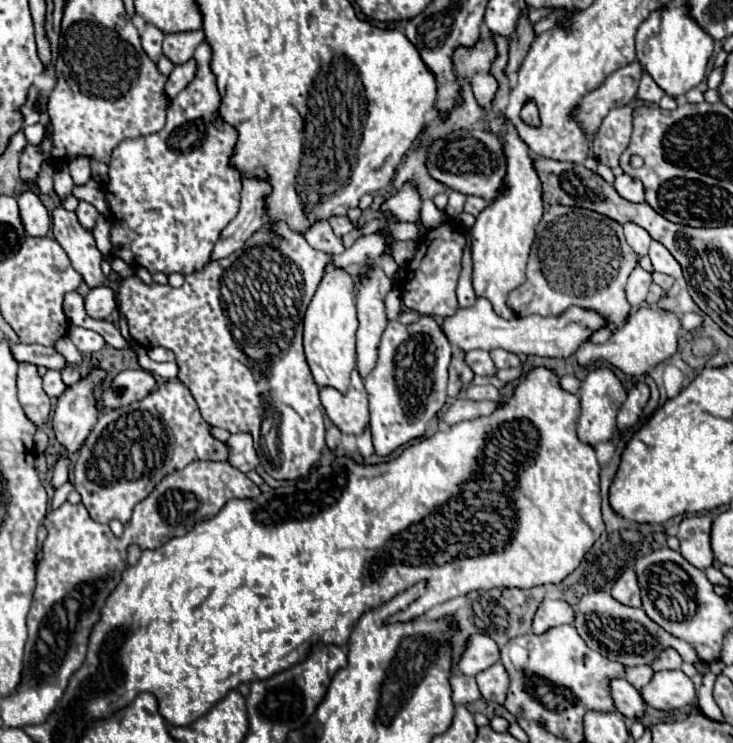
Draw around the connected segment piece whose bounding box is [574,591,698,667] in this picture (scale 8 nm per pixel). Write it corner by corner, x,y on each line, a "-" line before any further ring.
604,591
590,593
580,599
580,603
576,607
574,627
578,629
580,637
586,641
586,645
590,649
594,649
594,651
602,653
604,657
608,657
610,661
618,661
626,667
650,665
666,647
676,649
680,653
680,657
688,663
698,661
692,645
688,645
682,639
676,639
674,635
670,635
668,631
658,627
658,623
654,623
642,609
622,605
620,601
616,601
612,595
608,595

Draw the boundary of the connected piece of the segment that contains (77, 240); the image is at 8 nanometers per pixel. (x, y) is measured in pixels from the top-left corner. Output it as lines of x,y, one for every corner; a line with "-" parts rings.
58,205
52,211
52,233
54,233
54,239
68,253
72,267
82,275
84,283
90,289
104,285
106,277
100,271
102,253
96,249
92,233
88,233
78,223
76,213
66,211
62,205

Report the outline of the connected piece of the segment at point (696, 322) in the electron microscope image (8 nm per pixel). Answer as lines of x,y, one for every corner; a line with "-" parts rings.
686,313
686,315
682,315
680,323
682,323
682,329
684,329
684,331
694,331
694,329
700,327
702,317
696,315
696,313

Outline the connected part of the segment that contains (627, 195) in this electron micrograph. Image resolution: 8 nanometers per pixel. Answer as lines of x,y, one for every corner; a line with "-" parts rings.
626,173
618,175
616,181
614,181
614,189
626,199
626,201
632,201
632,203
642,203
644,201
644,185
640,179
634,179

